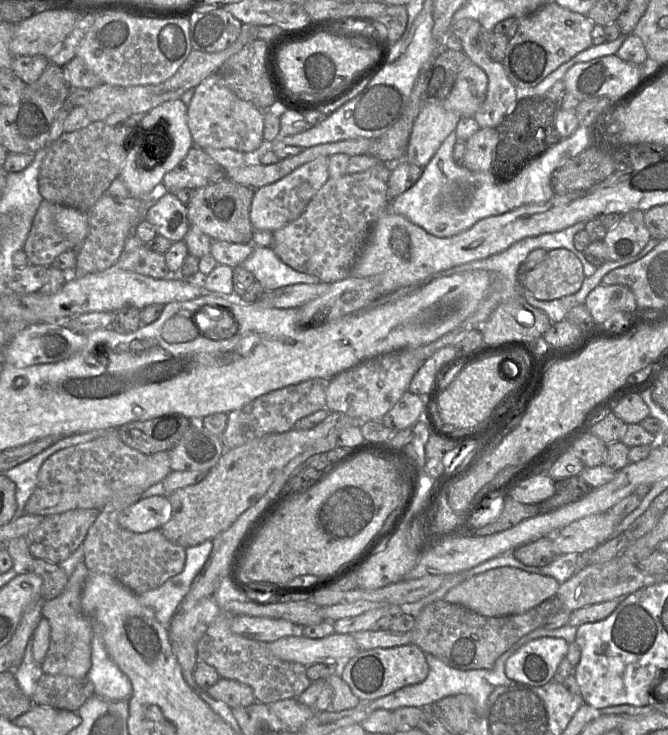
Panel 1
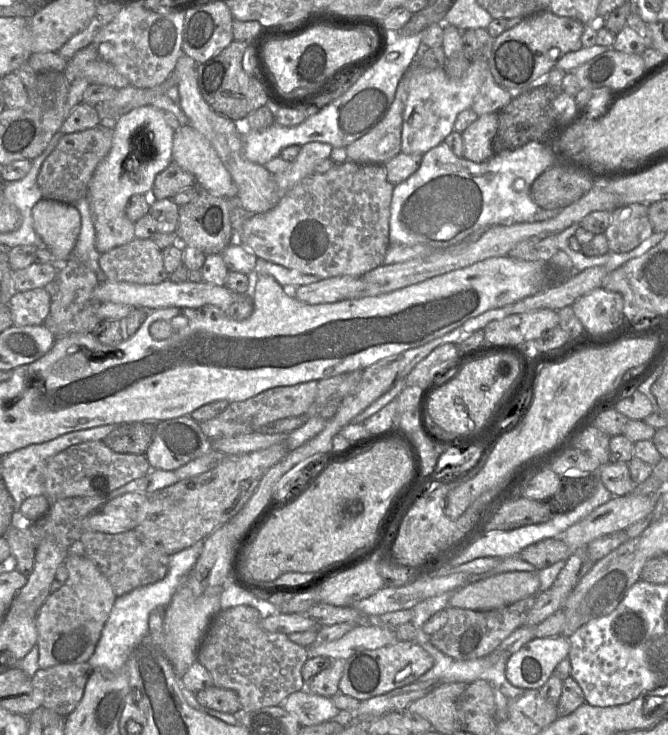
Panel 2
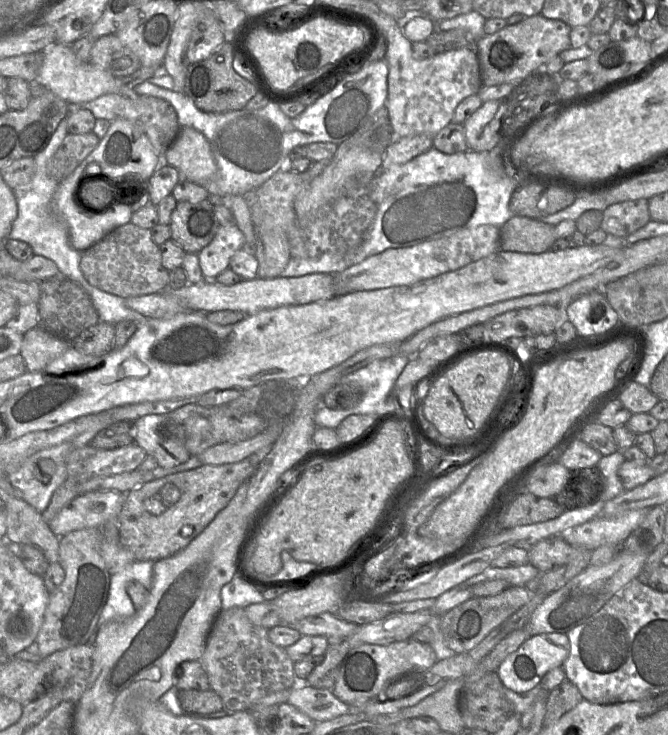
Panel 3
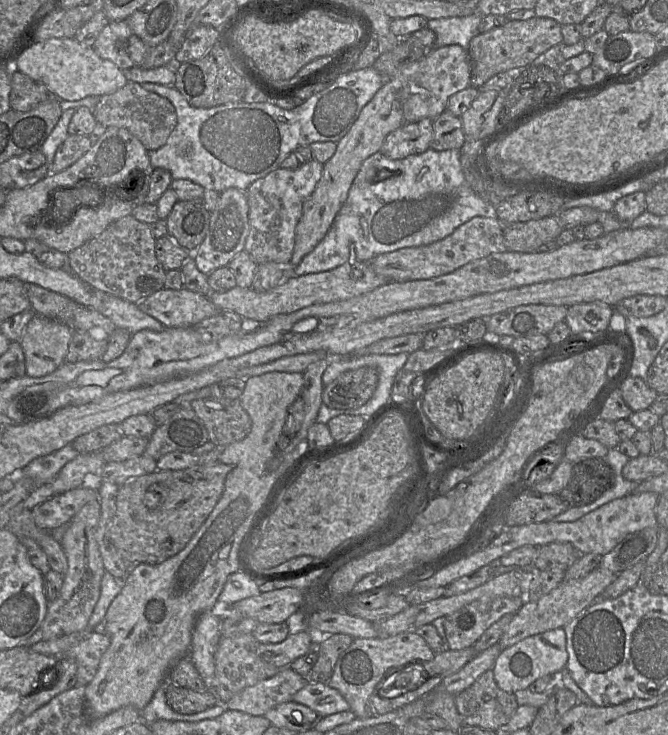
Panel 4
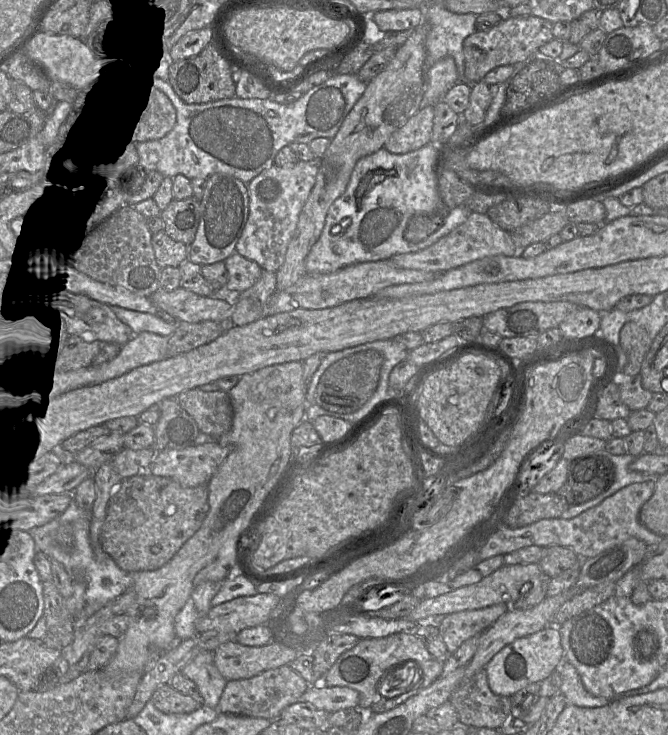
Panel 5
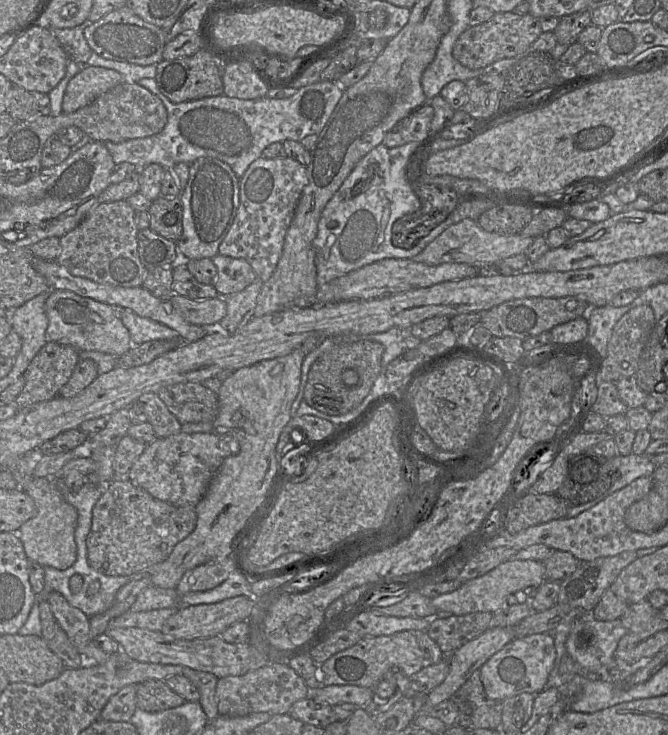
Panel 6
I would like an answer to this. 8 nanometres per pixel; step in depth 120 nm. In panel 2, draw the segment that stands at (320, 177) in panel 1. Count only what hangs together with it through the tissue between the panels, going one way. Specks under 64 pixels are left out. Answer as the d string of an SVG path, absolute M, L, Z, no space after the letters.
M311 142L301 147L297 158L290 163L286 171L273 175L282 196L305 177L317 174L314 167L317 163L330 158L334 148L330 144Z

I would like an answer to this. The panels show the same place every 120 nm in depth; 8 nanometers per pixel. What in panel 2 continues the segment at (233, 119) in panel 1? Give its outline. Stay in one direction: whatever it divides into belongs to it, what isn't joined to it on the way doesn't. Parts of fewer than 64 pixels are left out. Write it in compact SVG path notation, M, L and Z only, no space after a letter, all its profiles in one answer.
M190 69L178 83L179 105L194 129L200 132L214 147L222 163L229 171L235 182L238 195L237 203L249 214L263 214L272 210L282 198L274 176L259 165L249 161L243 153L240 124L236 121L215 112L201 95L197 82L196 69Z

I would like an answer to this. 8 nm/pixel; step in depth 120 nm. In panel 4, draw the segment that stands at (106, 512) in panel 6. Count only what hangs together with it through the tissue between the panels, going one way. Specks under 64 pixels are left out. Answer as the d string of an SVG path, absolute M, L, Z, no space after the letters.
M218 461L183 470L156 470L119 486L109 538L122 559L128 565L155 565L179 553L213 510L231 470L231 465Z

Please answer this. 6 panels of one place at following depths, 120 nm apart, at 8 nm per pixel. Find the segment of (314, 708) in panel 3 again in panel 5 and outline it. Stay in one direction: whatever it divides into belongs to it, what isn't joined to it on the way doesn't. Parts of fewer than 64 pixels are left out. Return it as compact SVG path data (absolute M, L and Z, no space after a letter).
M323 683L309 685L300 697L301 702L309 702L315 708L329 714L343 709L358 709L359 693L349 687L326 686Z

